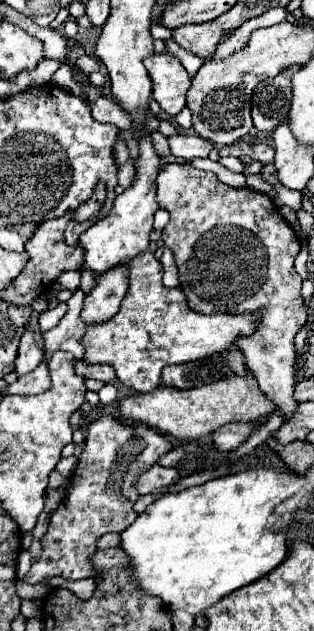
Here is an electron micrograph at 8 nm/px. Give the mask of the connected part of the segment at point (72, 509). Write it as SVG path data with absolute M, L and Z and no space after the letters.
M101 416L101 418L93 420L89 424L89 428L87 428L85 448L83 448L83 452L79 456L77 468L71 474L69 496L65 496L65 500L53 512L49 530L47 530L43 542L41 542L43 554L41 554L39 560L35 560L31 564L31 570L27 572L25 582L39 584L47 576L61 576L61 578L67 578L67 580L81 580L81 578L87 578L87 576L95 576L93 568L89 566L87 560L97 550L95 548L97 538L107 534L107 532L121 532L129 524L135 522L137 512L133 510L133 504L139 498L137 488L135 488L137 478L141 476L141 472L145 468L153 466L159 460L159 456L169 452L169 450L171 450L171 442L165 436L161 436L159 432L155 432L153 428L147 428L147 426L123 426L111 416Z

